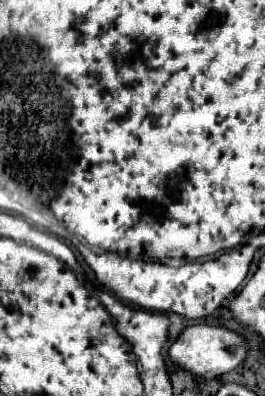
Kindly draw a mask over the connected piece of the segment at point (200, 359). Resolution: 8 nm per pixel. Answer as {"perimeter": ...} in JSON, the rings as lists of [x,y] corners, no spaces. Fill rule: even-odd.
{"perimeter":[[[199,323],[199,325],[189,325],[181,331],[181,335],[169,347],[169,357],[177,367],[181,367],[193,375],[199,375],[203,379],[215,379],[215,377],[235,369],[247,357],[247,343],[229,329]]]}

